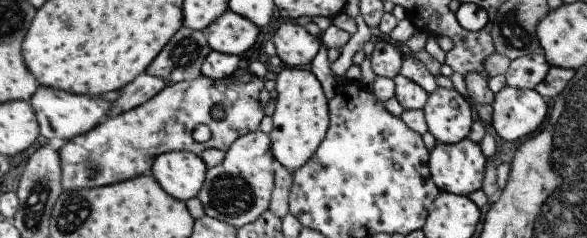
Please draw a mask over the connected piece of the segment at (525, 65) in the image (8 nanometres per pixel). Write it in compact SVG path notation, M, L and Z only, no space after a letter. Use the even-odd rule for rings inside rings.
M542 52L510 60L504 75L505 85L521 90L534 90L544 79L548 68Z

